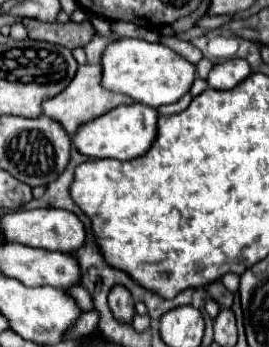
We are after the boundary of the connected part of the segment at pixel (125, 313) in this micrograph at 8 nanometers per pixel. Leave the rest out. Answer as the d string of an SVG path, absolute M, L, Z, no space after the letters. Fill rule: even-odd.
M122 285L112 287L112 291L108 295L108 305L110 305L110 311L112 311L116 321L132 323L132 317L134 317L134 299L128 293L126 287L122 287Z

